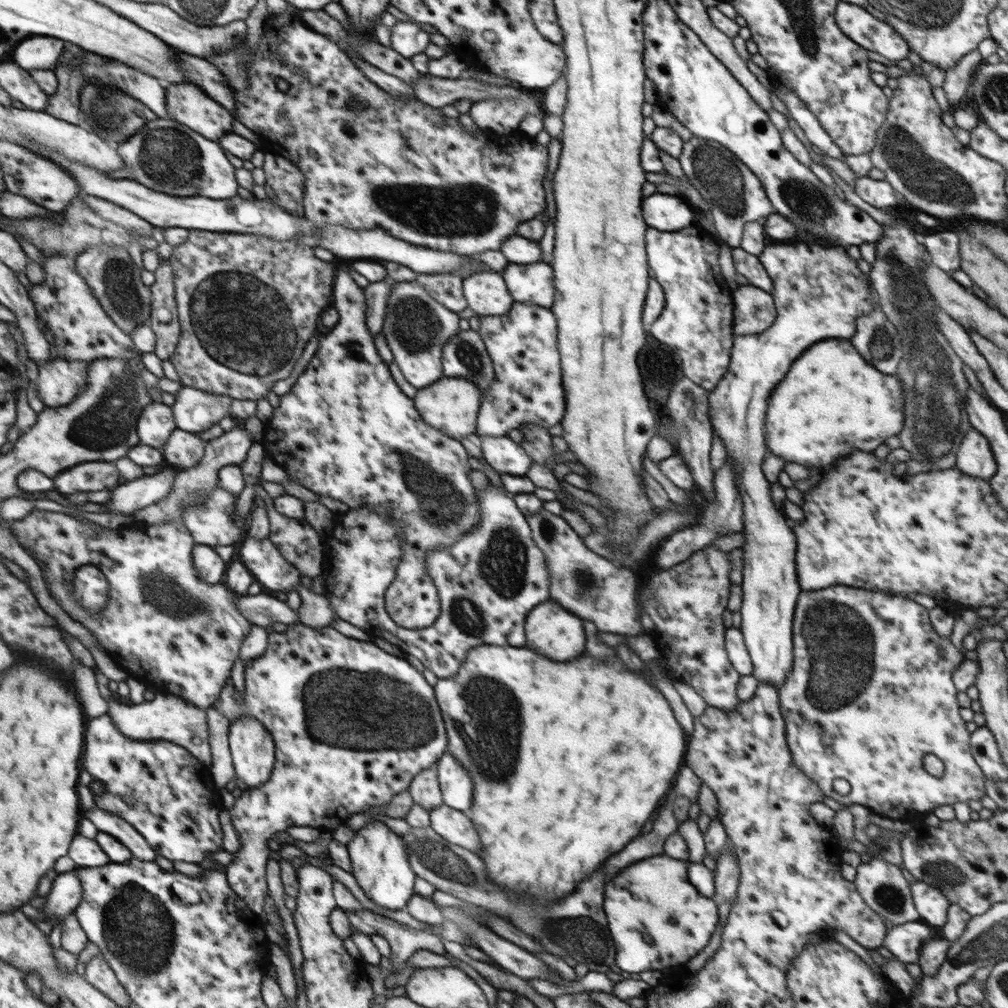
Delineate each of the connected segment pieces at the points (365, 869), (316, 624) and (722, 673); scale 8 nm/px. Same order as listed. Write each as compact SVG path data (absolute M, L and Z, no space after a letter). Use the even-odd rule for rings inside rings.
M370 821L361 829L355 832L354 838L348 843L347 851L353 866L351 874L356 878L360 888L364 890L366 896L386 910L405 910L408 901L416 894L414 892L414 882L416 875L409 863L409 850L403 838L392 832L382 821Z
M299 585L296 590L302 596L302 606L298 611L298 617L300 617L302 625L318 629L328 627L332 620L338 619L325 594L315 594L302 585Z
M706 546L685 562L652 576L645 588L656 601L648 599L643 606L654 623L652 634L661 647L660 652L673 670L673 681L692 687L708 706L721 711L734 710L740 702L737 686L741 674L728 658L725 649L728 629L722 618L732 586L730 569L732 561L728 552ZM656 602L664 607L664 614L658 612Z

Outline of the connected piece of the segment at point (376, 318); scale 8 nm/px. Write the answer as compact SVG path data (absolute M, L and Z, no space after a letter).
M388 276L380 282L369 283L363 288L366 303L366 324L370 334L375 337L385 323L386 307L394 281Z

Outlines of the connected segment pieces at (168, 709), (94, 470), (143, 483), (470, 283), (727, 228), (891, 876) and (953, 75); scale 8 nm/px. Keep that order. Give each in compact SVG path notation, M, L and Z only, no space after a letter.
M92 667L96 674L96 684L102 694L102 698L108 702L108 715L114 714L118 718L116 725L122 733L129 738L137 740L164 740L179 743L187 747L202 762L210 765L212 760L211 748L209 747L209 734L206 710L188 702L181 697L166 692L156 692L152 701L142 701L136 706L124 706L112 698L112 692L108 688L108 678L97 667Z
M96 461L74 466L74 470L66 469L53 481L56 490L66 496L74 492L110 490L118 484L118 480L120 473L113 462Z
M166 464L152 476L142 476L138 480L126 481L111 491L110 500L101 507L108 512L133 513L157 500L168 496L174 477L179 469Z
M480 271L463 279L463 293L468 306L480 316L506 314L515 301L503 275L497 271Z
M693 136L683 143L682 154L677 159L692 186L710 204L714 226L728 246L739 246L748 222L767 219L775 213L758 177L721 143Z
M870 857L866 862L861 862L856 867L857 873L854 880L857 891L864 899L864 902L872 909L882 920L890 922L893 926L906 924L920 920L918 911L915 909L911 885L908 884L902 871L896 865L884 860L884 857Z
M976 48L965 54L960 60L946 71L943 89L948 103L958 107L966 96L968 86L972 84L975 70L984 62L983 56Z

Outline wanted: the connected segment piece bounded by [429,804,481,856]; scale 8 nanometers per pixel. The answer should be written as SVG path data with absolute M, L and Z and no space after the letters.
M442 804L433 808L429 816L430 827L438 836L479 856L481 842L478 831L467 813Z

